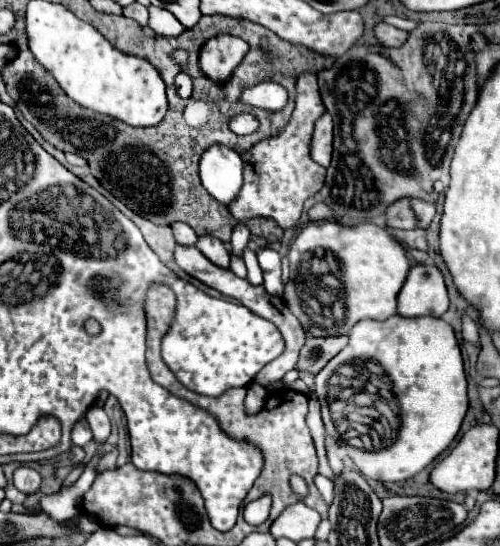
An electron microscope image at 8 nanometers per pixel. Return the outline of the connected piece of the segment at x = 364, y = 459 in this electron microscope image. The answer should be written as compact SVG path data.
M391 316L385 322L361 320L359 324L355 324L349 334L349 344L333 360L329 360L329 364L315 376L315 392L321 402L321 414L323 414L325 426L335 426L331 420L325 386L329 382L331 374L339 366L349 364L353 360L373 360L387 372L387 376L391 378L393 394L399 402L399 420L401 420L397 440L389 448L383 448L383 450L357 450L357 456L351 456L355 466L361 470L363 476L379 480L379 482L399 482L399 480L413 478L423 468L427 468L445 448L449 448L449 444L455 440L455 436L461 428L461 422L465 418L465 412L467 412L467 380L465 380L465 372L463 372L461 350L459 350L457 338L453 334L453 328L447 322L443 322L441 318L431 318L431 316L427 316L427 318Z

